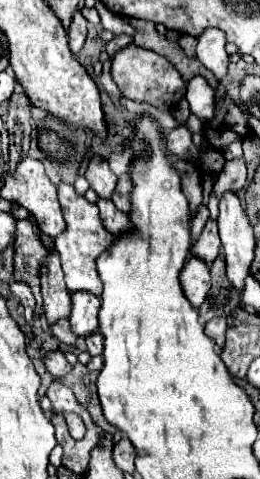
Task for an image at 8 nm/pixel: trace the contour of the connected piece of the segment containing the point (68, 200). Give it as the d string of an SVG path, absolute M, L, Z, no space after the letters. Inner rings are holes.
M60 183L58 199L62 205L64 219L66 219L66 231L64 231L64 235L58 235L54 239L54 245L62 257L66 289L68 289L68 293L88 291L88 293L94 293L96 297L100 297L102 295L102 281L96 273L96 259L106 247L110 247L110 243L114 243L114 235L104 229L100 215L98 215L98 207L88 203L84 195L78 195L74 191L74 185Z

